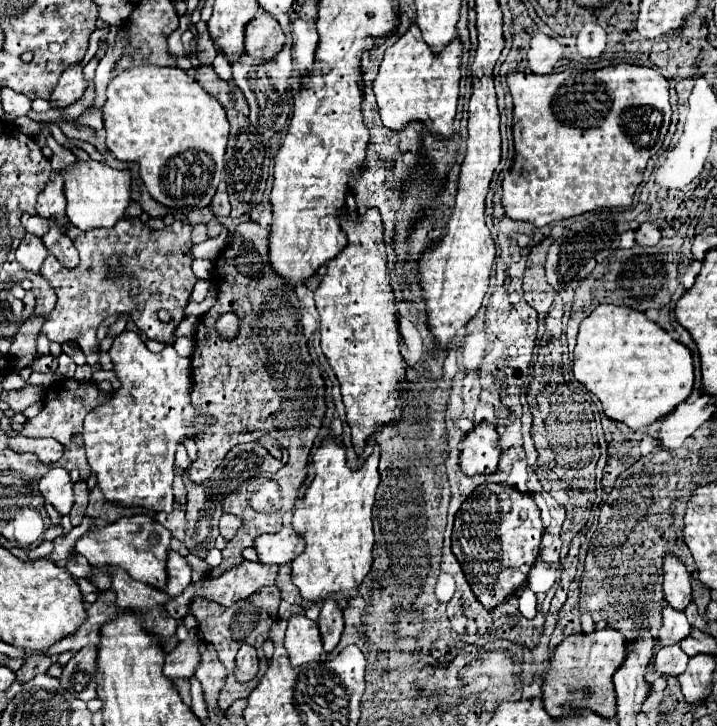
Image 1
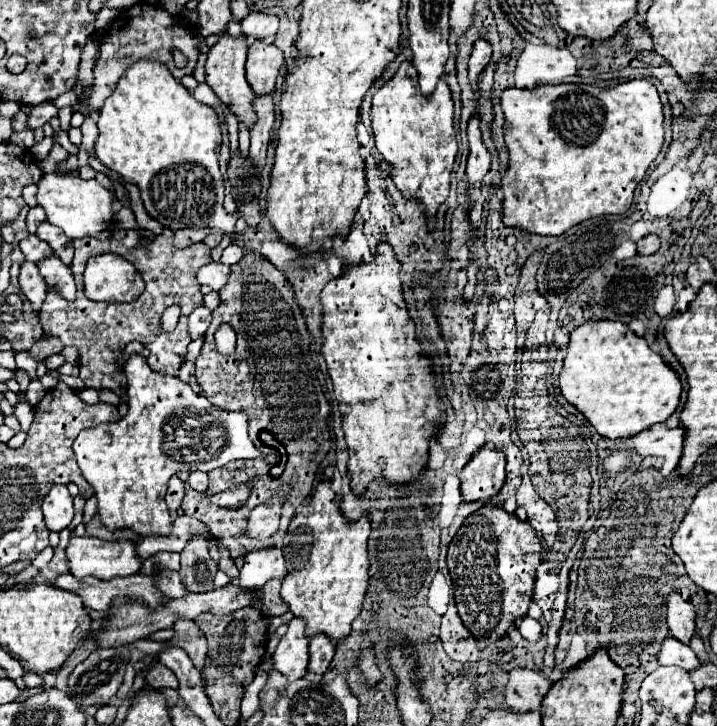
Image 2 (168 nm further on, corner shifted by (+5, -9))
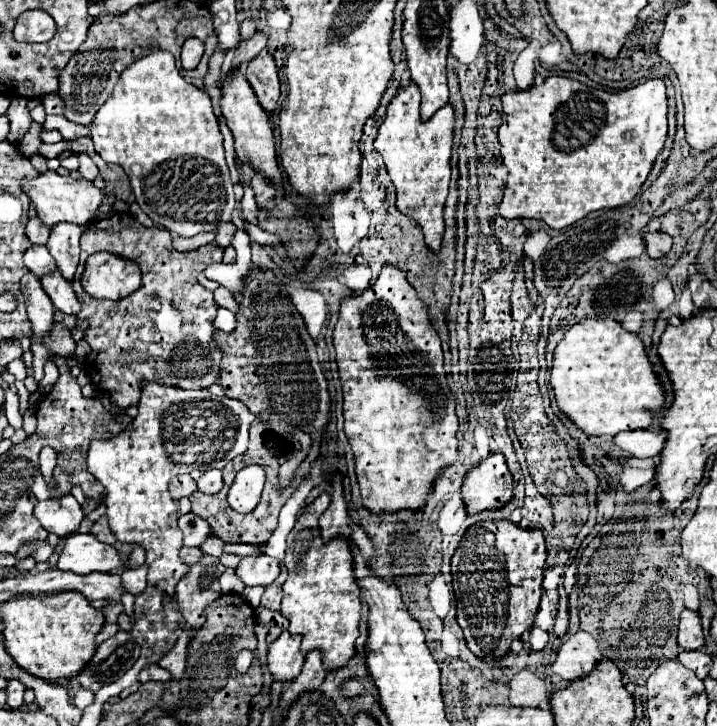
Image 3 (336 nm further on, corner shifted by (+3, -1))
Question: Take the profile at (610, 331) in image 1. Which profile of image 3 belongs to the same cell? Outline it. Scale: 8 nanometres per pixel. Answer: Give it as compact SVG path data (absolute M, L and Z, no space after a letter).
M585 318L571 326L563 340L555 348L551 368L551 390L557 400L557 408L575 422L587 436L617 436L625 430L643 430L653 422L653 414L661 412L665 396L663 388L653 372L653 366L645 354L645 346L637 334L623 330L615 320Z

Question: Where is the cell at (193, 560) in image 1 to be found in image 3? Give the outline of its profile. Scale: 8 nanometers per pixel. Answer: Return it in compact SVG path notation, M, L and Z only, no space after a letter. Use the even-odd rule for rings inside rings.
M145 382L139 414L131 426L117 438L95 440L89 448L87 466L107 488L105 504L113 534L119 542L145 548L145 564L149 566L147 588L135 596L135 626L131 630L133 638L143 648L143 654L123 676L127 688L137 682L143 666L159 662L159 658L175 646L185 624L177 610L175 586L189 572L189 566L179 558L179 550L183 548L183 534L177 526L179 506L171 498L167 486L171 478L183 474L191 464L199 470L223 468L235 456L243 454L247 450L249 426L253 420L255 416L239 400L219 398L219 402L215 402L207 390L181 390ZM163 596L171 596L171 604L163 604Z

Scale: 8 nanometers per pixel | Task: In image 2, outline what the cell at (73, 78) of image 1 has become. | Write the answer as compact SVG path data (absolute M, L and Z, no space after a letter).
M41 102L35 106L29 114L29 130L41 128L45 122L49 122L53 116L57 116L57 106L53 102Z

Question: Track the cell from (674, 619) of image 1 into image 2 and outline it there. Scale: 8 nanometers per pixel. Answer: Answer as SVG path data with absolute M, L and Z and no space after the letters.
M667 636L661 642L659 664L663 664L663 666L681 666L685 670L693 670L695 666L699 666L699 658L695 656L695 652L685 642L681 642L673 636Z

